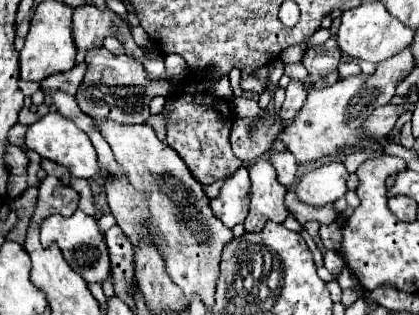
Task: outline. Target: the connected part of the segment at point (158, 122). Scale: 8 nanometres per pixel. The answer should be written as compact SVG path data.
M156 113L156 115L148 117L146 123L156 131L156 137L160 141L166 141L166 125L168 125L168 121L166 121L166 115L164 113Z

